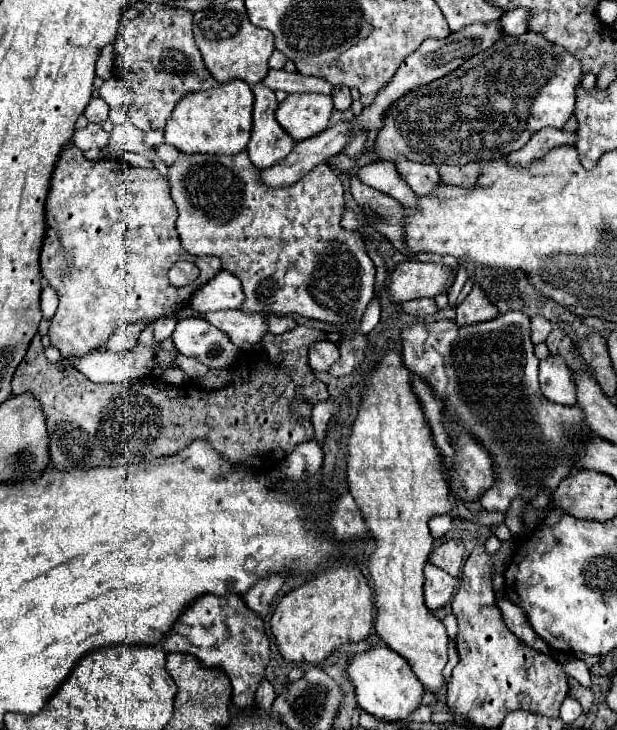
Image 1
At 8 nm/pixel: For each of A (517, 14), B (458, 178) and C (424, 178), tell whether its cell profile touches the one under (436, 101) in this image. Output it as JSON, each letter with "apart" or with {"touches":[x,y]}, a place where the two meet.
{"A":{"touches":[516,35]},"B":{"touches":[459,164]},"C":{"touches":[415,161]}}

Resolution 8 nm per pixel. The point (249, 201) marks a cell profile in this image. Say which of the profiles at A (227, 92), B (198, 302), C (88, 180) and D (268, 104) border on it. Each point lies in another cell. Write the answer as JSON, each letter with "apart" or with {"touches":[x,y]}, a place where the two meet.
{"A":{"touches":[213,154]},"B":{"touches":[240,283]},"C":{"touches":[178,232]},"D":{"touches":[250,160]}}

